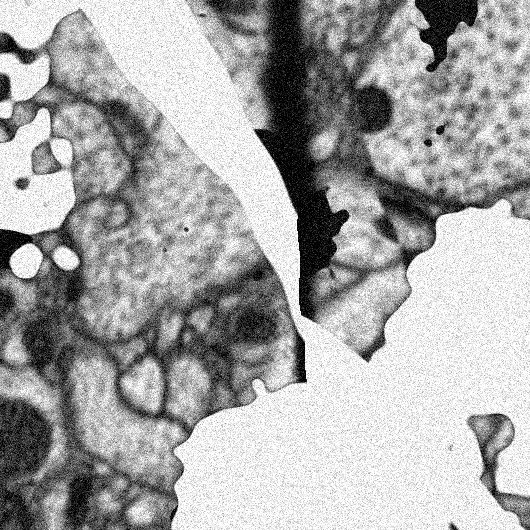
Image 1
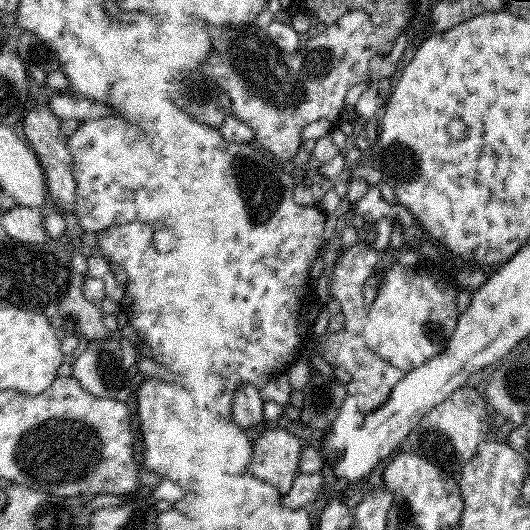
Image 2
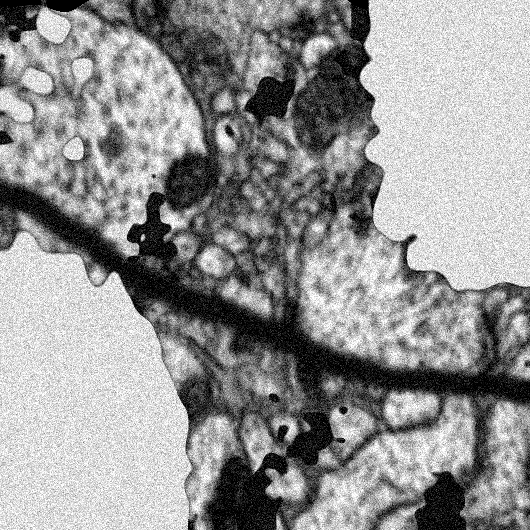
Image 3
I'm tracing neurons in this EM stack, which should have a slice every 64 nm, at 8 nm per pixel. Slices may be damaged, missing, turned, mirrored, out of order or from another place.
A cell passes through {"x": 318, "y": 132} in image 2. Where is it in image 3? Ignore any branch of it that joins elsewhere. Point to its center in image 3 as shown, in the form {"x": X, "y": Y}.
{"x": 277, "y": 150}

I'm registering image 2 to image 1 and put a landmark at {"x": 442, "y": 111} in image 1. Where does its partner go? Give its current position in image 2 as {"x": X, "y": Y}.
{"x": 468, "y": 158}

